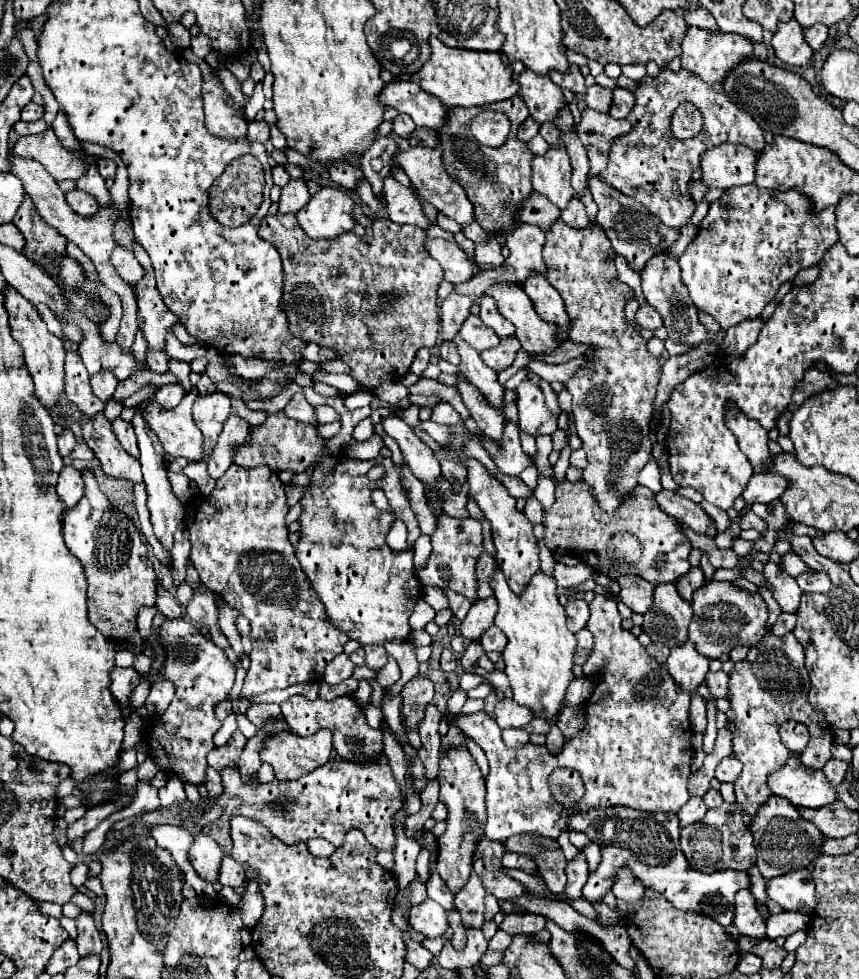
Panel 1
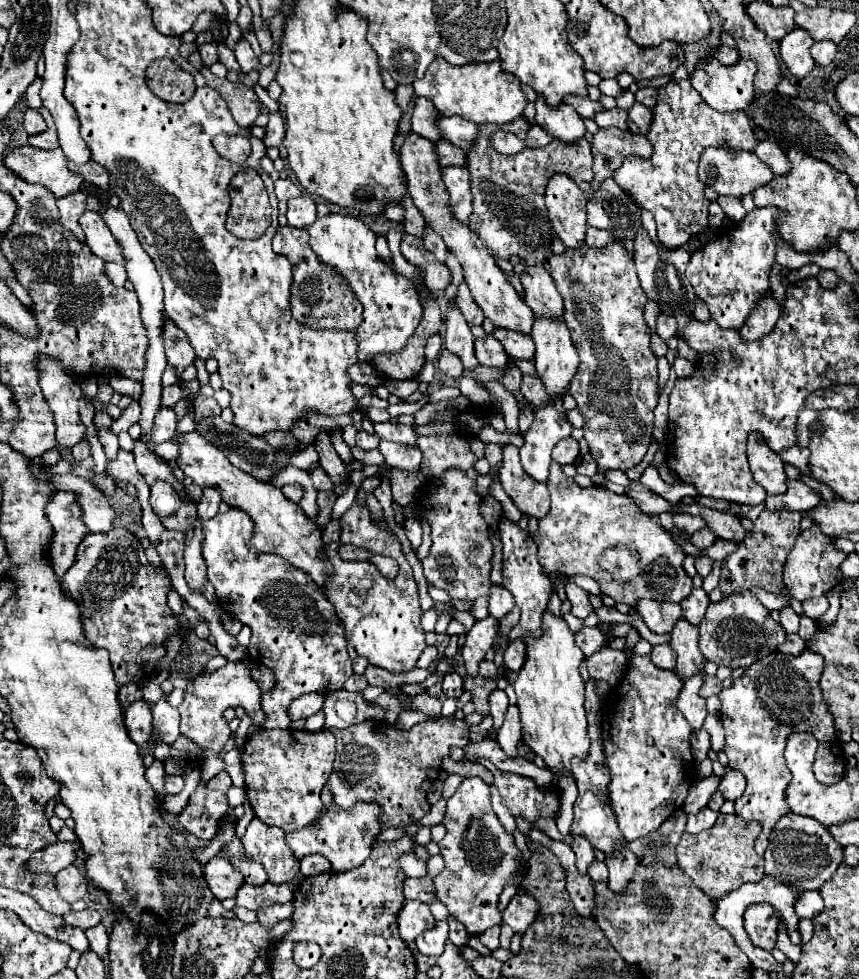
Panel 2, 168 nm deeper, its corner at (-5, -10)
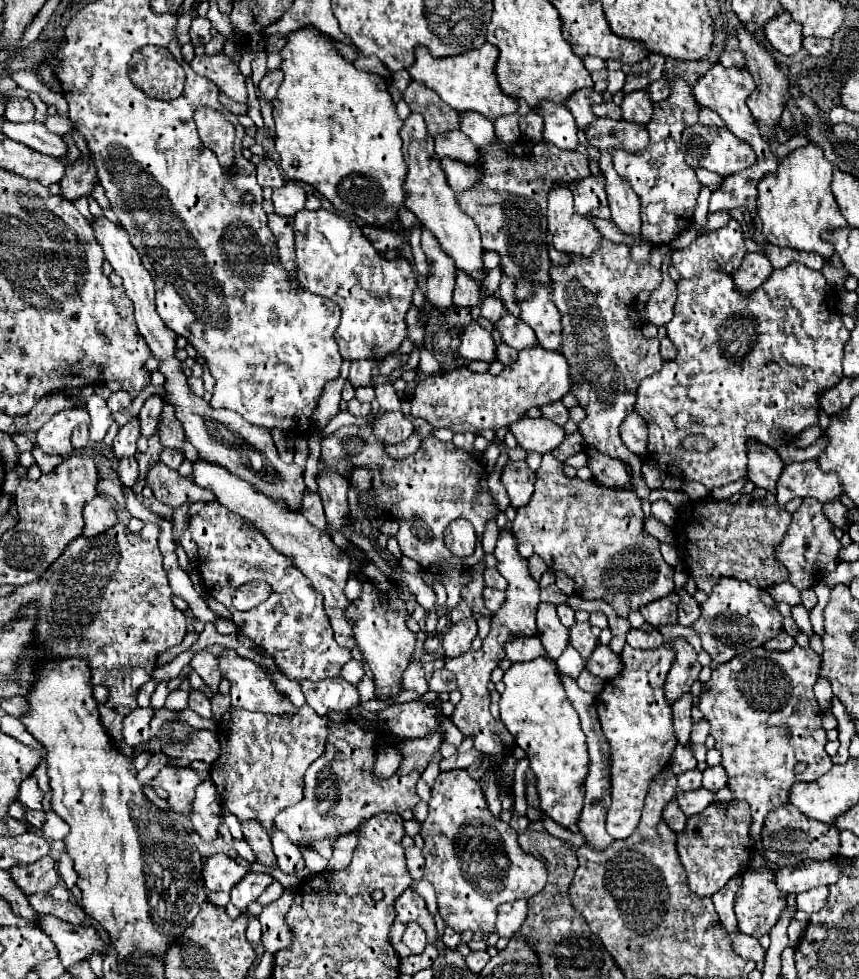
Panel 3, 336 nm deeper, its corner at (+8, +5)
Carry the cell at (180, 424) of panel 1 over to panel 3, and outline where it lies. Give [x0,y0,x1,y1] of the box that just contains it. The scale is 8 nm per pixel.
[192,458,354,648]

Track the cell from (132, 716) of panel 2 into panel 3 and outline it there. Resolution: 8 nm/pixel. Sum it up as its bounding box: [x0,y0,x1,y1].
[122,708,154,748]

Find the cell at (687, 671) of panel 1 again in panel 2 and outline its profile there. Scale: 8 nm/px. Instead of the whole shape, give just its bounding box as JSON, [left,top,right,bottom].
[677,675,707,729]

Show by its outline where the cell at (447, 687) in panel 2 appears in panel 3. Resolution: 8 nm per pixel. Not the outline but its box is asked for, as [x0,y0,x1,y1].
[428,668,456,692]

